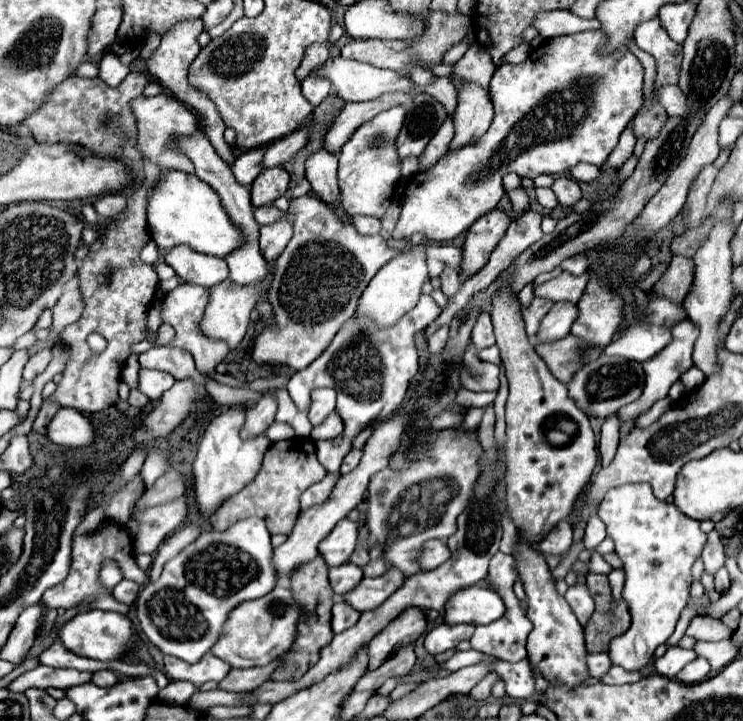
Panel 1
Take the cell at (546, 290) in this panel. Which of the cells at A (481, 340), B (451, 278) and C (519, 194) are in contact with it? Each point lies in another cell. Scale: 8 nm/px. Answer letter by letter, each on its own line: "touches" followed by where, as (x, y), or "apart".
A: apart
B: apart
C: apart

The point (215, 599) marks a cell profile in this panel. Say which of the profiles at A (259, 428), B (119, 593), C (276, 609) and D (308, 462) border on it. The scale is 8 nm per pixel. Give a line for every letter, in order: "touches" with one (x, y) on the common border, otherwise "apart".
A: apart
B: touches (137, 595)
C: touches (235, 607)
D: touches (247, 518)

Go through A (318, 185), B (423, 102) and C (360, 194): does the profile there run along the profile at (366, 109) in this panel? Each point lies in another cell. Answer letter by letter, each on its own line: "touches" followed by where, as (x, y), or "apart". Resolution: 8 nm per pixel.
A: touches (330, 151)
B: touches (412, 99)
C: touches (366, 121)

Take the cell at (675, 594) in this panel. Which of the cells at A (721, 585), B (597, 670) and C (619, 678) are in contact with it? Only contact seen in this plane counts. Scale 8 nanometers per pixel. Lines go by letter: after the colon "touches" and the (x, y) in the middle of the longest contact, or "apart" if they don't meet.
A: apart
B: touches (610, 658)
C: touches (625, 668)

